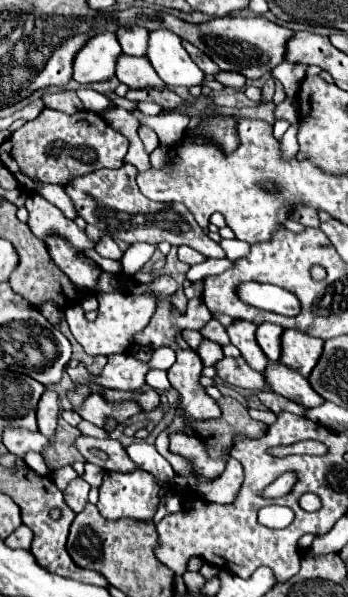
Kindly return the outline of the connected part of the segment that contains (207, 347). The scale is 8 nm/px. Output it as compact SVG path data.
M203 338L201 340L201 346L199 346L199 356L203 360L205 366L213 366L215 362L219 362L223 358L223 352L221 352L221 346Z

